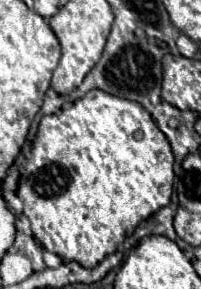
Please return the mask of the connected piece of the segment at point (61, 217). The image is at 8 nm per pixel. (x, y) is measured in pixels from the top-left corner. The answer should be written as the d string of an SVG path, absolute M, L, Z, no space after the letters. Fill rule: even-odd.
M103 90L87 92L69 110L43 116L33 140L31 160L33 166L25 166L27 182L19 182L17 196L23 202L23 214L31 222L33 236L45 250L63 260L75 260L83 268L95 268L95 264L113 254L135 232L141 220L147 220L171 200L175 174L169 140L141 104Z

